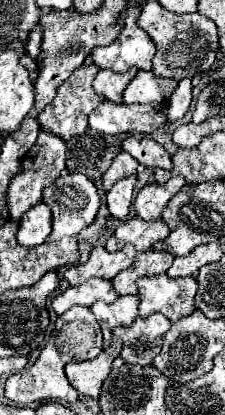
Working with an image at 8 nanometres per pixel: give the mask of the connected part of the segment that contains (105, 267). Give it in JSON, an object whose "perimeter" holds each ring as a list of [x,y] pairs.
{"perimeter":[[[127,244],[123,250],[119,252],[107,252],[105,248],[93,248],[89,260],[85,264],[79,266],[71,266],[65,270],[65,280],[71,286],[83,284],[85,280],[99,276],[105,280],[113,280],[123,268],[129,268],[135,260],[135,248],[131,244]]]}

